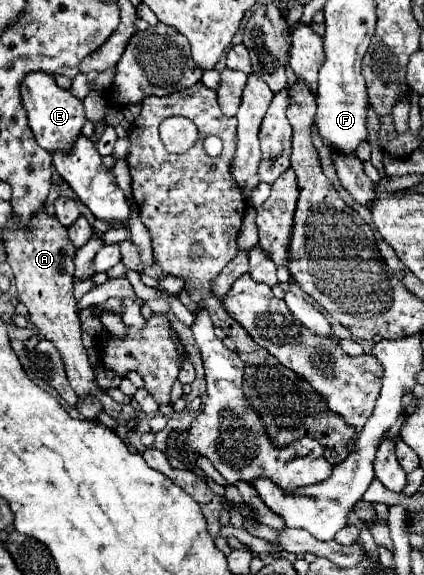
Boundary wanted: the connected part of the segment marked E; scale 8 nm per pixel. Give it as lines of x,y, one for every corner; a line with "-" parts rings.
42,71
28,73
20,85
20,93
22,93
24,107
28,111
28,121
36,135
36,141
50,153
60,151
60,149
68,151
70,145
80,135
84,119
86,119
82,101
78,101
68,89
58,87
54,77
48,73
42,73

